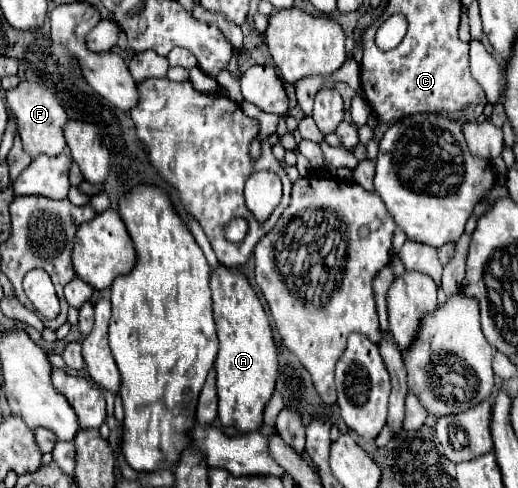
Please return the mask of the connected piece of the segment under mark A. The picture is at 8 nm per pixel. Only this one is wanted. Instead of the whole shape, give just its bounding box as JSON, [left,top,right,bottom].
[211,267,277,433]

